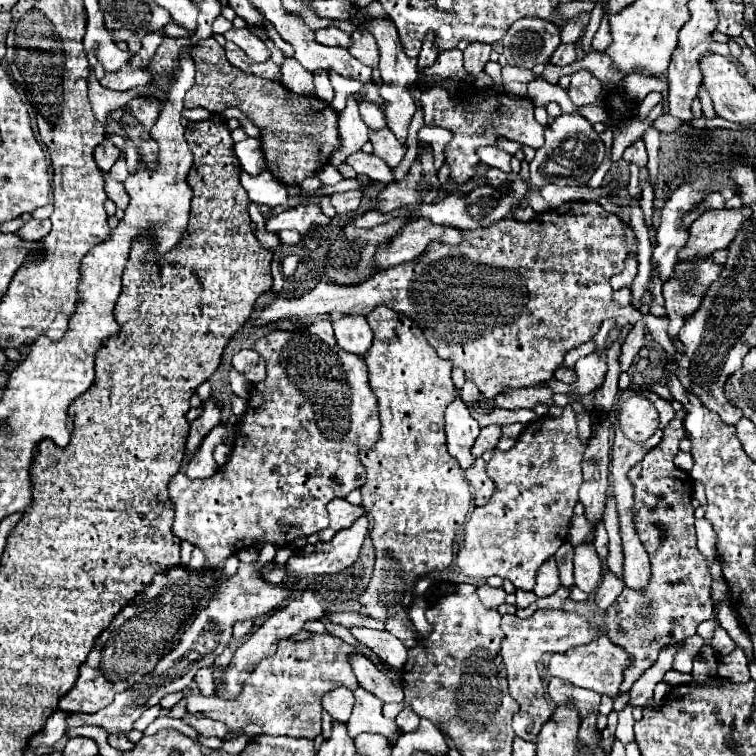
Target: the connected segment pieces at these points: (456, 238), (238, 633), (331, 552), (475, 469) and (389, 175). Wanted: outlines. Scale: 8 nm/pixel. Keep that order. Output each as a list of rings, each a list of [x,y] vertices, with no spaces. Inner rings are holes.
[[[419,217],[413,223],[407,223],[391,243],[379,247],[375,263],[379,269],[387,269],[393,265],[413,261],[425,251],[427,243],[433,239],[439,239],[449,245],[459,245],[463,241],[459,229],[449,225],[435,225],[433,221]]]
[[[247,619],[247,621],[237,621],[235,625],[233,625],[233,637],[235,639],[245,639],[245,637],[249,637],[253,633],[253,621],[251,619]]]
[[[361,515],[351,527],[341,529],[331,543],[307,545],[299,551],[299,555],[291,555],[287,563],[287,573],[301,577],[317,577],[317,575],[333,575],[347,567],[351,567],[361,551],[363,539],[369,529],[367,515]]]
[[[475,461],[475,465],[471,469],[465,471],[471,487],[473,487],[473,495],[475,495],[475,505],[477,507],[483,507],[487,505],[487,501],[491,499],[493,491],[495,491],[495,485],[493,481],[487,477],[485,473],[485,461]]]
[[[357,151],[353,153],[347,163],[359,173],[359,175],[367,175],[369,179],[373,181],[379,181],[379,183],[393,183],[395,181],[395,175],[393,175],[393,169],[383,161],[379,159],[377,155],[369,155],[369,153],[363,153],[363,151]]]

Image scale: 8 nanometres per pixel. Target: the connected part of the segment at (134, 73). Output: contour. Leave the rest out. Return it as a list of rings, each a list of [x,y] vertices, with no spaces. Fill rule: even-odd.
[[[123,65],[113,73],[105,73],[99,81],[103,87],[113,91],[129,91],[135,87],[145,87],[151,83],[151,73],[147,69],[135,69],[131,65]]]

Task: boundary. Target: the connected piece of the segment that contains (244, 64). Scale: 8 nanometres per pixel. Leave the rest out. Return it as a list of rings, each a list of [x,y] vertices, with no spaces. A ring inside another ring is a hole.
[[[242,50],[229,51],[227,59],[232,65],[247,73],[245,69],[249,69],[250,59],[243,53]]]

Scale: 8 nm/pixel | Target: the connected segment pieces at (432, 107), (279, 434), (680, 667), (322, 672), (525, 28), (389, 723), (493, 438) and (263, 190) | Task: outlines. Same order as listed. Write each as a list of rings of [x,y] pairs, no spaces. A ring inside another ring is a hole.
[[[413,81],[411,93],[415,101],[421,103],[425,125],[437,125],[453,133],[453,139],[445,147],[445,163],[451,167],[451,177],[455,183],[467,183],[479,165],[477,149],[483,145],[497,145],[499,139],[519,141],[533,149],[539,149],[543,143],[543,125],[539,125],[533,117],[533,103],[529,97],[511,97],[507,93],[495,93],[483,97],[483,91],[461,87],[455,97],[447,87],[429,81]]]
[[[317,321],[305,331],[273,331],[253,349],[267,361],[267,379],[253,385],[247,411],[237,425],[231,459],[213,477],[193,481],[177,473],[169,483],[169,499],[175,505],[171,531],[205,553],[205,569],[215,569],[239,549],[261,541],[287,547],[299,535],[325,529],[329,525],[327,503],[365,485],[359,451],[373,449],[381,435],[377,399],[369,387],[365,361],[337,347],[331,321]]]
[[[693,635],[689,639],[685,639],[685,643],[679,647],[679,651],[675,653],[673,665],[671,669],[679,671],[679,673],[691,673],[691,665],[693,665],[693,655],[699,653],[699,649],[703,647],[703,639],[699,635]]]
[[[311,633],[305,641],[281,639],[277,643],[277,653],[263,659],[253,669],[253,674],[245,681],[241,693],[235,699],[221,701],[215,695],[203,697],[199,693],[189,693],[185,695],[187,711],[221,721],[231,729],[243,729],[249,723],[257,723],[265,735],[315,739],[321,733],[323,695],[339,685],[351,691],[357,689],[357,679],[349,663],[353,653],[355,649],[349,643],[329,633]]]
[[[525,17],[513,23],[513,27],[505,33],[503,55],[509,65],[533,69],[537,63],[547,63],[559,43],[557,25],[539,17]]]
[[[365,689],[355,691],[355,707],[347,723],[347,733],[355,739],[361,733],[379,733],[391,739],[397,739],[399,727],[393,719],[385,719],[381,713],[381,701],[375,695],[369,695]]]
[[[489,425],[481,429],[475,445],[473,445],[473,455],[481,457],[485,451],[491,451],[497,447],[497,441],[501,439],[501,427],[499,425]]]
[[[241,169],[241,183],[245,187],[245,191],[249,193],[249,199],[257,205],[269,205],[269,207],[277,207],[283,205],[287,201],[287,189],[281,181],[275,179],[275,175],[271,175],[269,171],[263,171],[257,177],[247,175]]]

